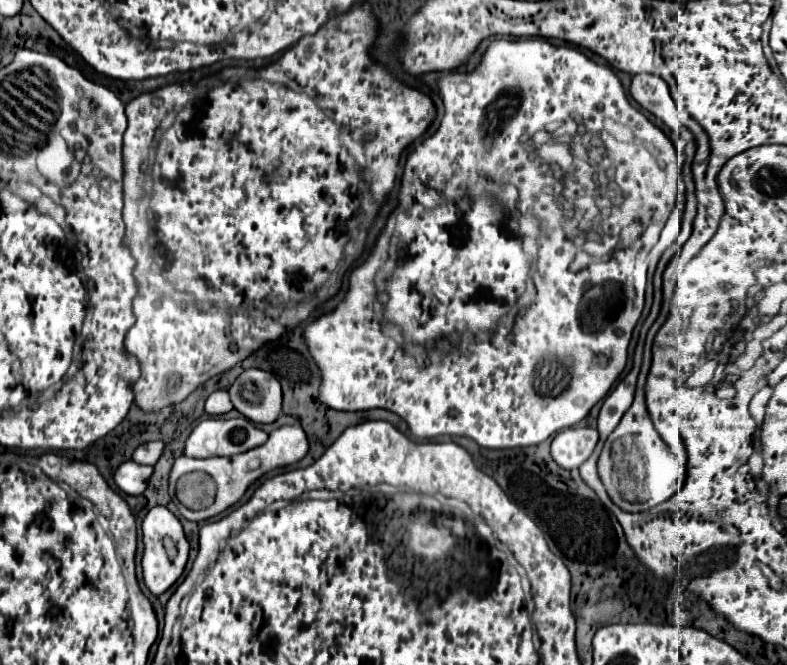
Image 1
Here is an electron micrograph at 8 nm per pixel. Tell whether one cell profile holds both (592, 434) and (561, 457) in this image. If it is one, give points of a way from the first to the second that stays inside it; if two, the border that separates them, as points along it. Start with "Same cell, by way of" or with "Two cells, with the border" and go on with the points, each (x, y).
Same cell, by way of (556, 449)

